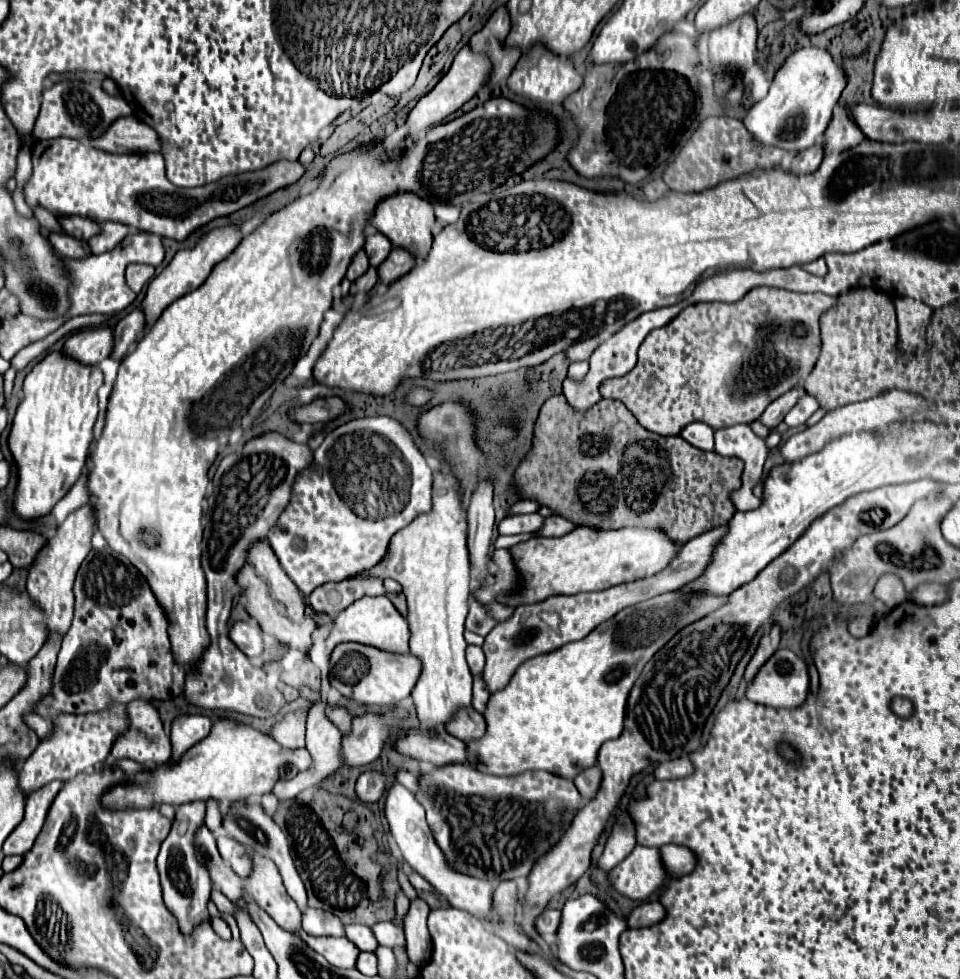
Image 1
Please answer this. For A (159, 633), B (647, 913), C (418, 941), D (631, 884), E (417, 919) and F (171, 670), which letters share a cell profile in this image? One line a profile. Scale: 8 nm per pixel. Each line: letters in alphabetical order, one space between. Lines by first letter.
A F
B
C E
D

